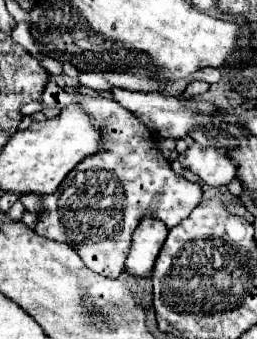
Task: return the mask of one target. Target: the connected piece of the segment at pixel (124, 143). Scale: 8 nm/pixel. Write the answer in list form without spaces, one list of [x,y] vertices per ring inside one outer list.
[[[47,82],[39,102],[25,104],[21,112],[29,116],[35,112],[31,110],[33,106],[63,108],[65,104],[81,104],[81,108],[95,118],[95,126],[103,130],[103,142],[97,154],[79,162],[53,194],[39,196],[43,212],[39,212],[35,232],[57,242],[69,240],[69,246],[79,252],[87,268],[107,278],[119,278],[131,248],[131,236],[139,222],[151,216],[171,230],[193,212],[203,192],[201,186],[183,180],[171,170],[157,142],[149,138],[153,134],[133,116],[133,112],[115,100],[67,92],[55,82]]]

